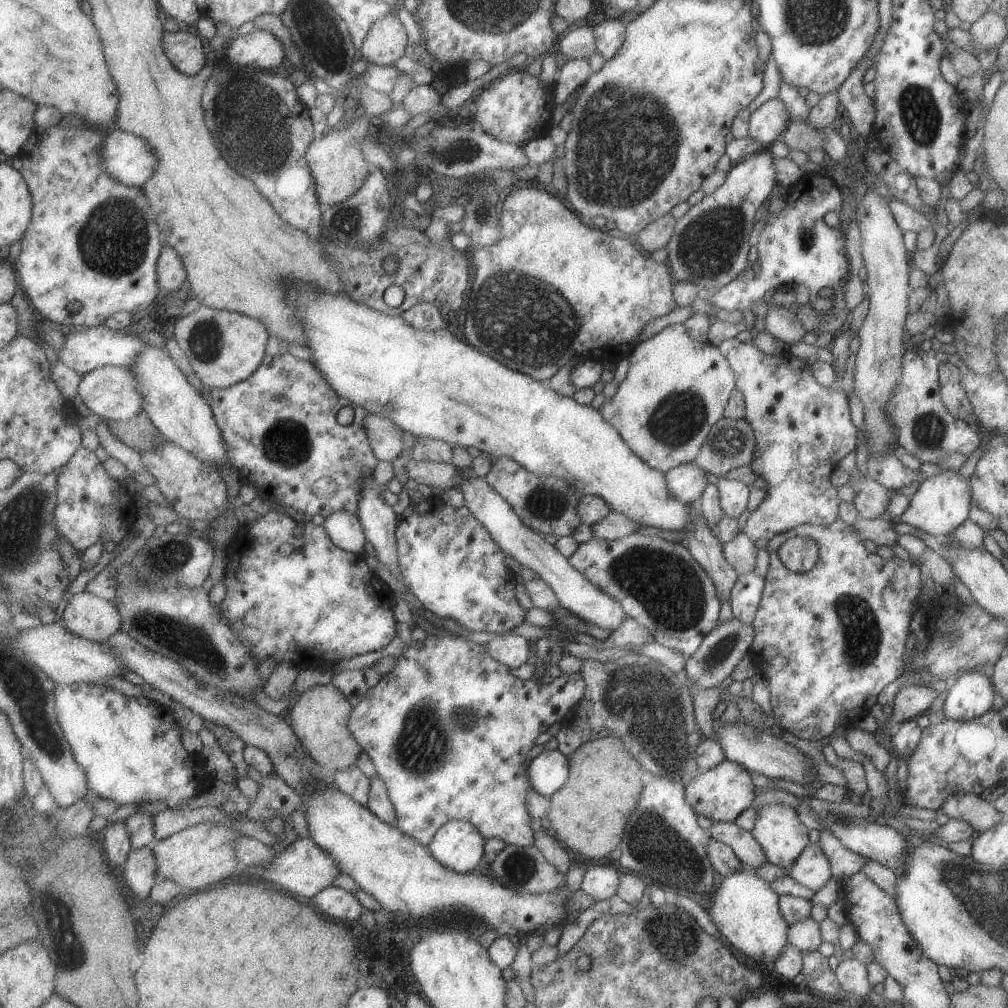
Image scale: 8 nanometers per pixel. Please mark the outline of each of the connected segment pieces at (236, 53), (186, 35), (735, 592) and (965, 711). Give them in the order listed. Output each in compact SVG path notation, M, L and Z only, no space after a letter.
M256 27L250 34L233 41L226 55L236 66L263 71L277 70L287 58L281 40L273 32Z
M182 28L176 33L164 32L163 49L167 57L187 76L195 76L205 68L205 44L193 28Z
M754 570L741 574L731 588L729 601L732 617L743 624L751 624L755 617L763 590L763 579Z
M965 672L952 680L943 700L943 715L946 720L965 722L982 716L992 707L993 684L982 672Z

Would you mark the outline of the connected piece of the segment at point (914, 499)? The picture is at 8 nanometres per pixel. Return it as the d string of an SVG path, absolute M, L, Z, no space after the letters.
M945 470L940 473L924 477L921 485L913 496L909 497L909 506L903 515L900 515L901 523L908 524L915 529L939 539L945 534L951 533L961 522L967 519L970 510L969 486L967 478L961 478L958 470Z

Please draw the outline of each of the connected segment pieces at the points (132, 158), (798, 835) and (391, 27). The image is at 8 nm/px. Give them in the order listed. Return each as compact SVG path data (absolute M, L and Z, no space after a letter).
M121 128L108 136L99 152L105 172L127 186L143 187L159 168L159 156L153 146L145 138Z
M754 803L753 806L755 807L755 826L751 828L750 834L761 846L767 861L775 866L781 866L788 872L795 858L810 844L807 828L799 820L794 808L783 804Z
M396 12L375 22L359 56L371 65L394 66L409 45L409 34Z

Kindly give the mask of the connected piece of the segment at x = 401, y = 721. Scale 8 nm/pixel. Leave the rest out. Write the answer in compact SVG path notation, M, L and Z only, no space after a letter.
M446 628L440 629L437 634L428 634L428 637L420 642L421 648L409 646L397 660L395 670L388 675L383 675L381 682L367 692L361 704L353 708L350 721L351 733L372 760L378 776L385 780L398 818L396 827L403 830L407 836L411 836L429 847L431 842L434 842L435 834L438 834L441 826L447 825L447 822L451 822L451 820L467 820L479 828L485 839L501 838L507 845L534 846L535 831L532 826L534 818L531 817L529 808L527 808L527 796L529 796L532 786L529 769L527 769L529 752L536 746L537 738L541 734L547 733L553 724L563 723L567 714L575 709L575 704L579 698L583 697L586 684L578 670L574 674L564 673L551 684L533 679L519 680L517 676L511 674L509 666L501 664L499 660L495 660L487 652L485 645L475 644L475 642L461 636L453 636L449 631L446 631Z

